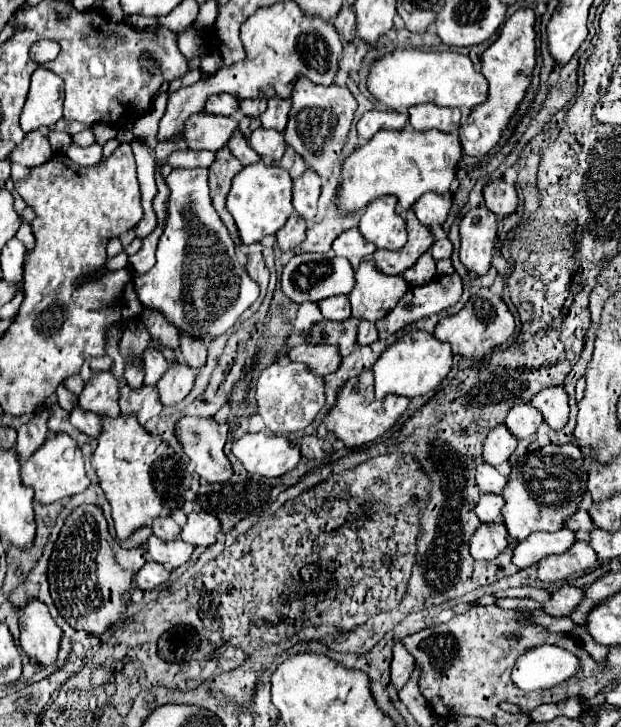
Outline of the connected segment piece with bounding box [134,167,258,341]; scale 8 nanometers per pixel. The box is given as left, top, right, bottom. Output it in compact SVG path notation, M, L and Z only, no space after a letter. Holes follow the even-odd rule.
M172 169L172 173L166 177L166 183L172 193L168 201L168 223L156 249L156 267L152 267L146 275L134 277L134 289L142 305L162 311L178 329L184 329L202 341L210 341L226 333L236 323L236 319L258 299L258 287L256 281L252 281L246 273L244 265L238 261L228 229L212 207L208 193L208 169ZM184 213L192 213L194 223L186 221Z

